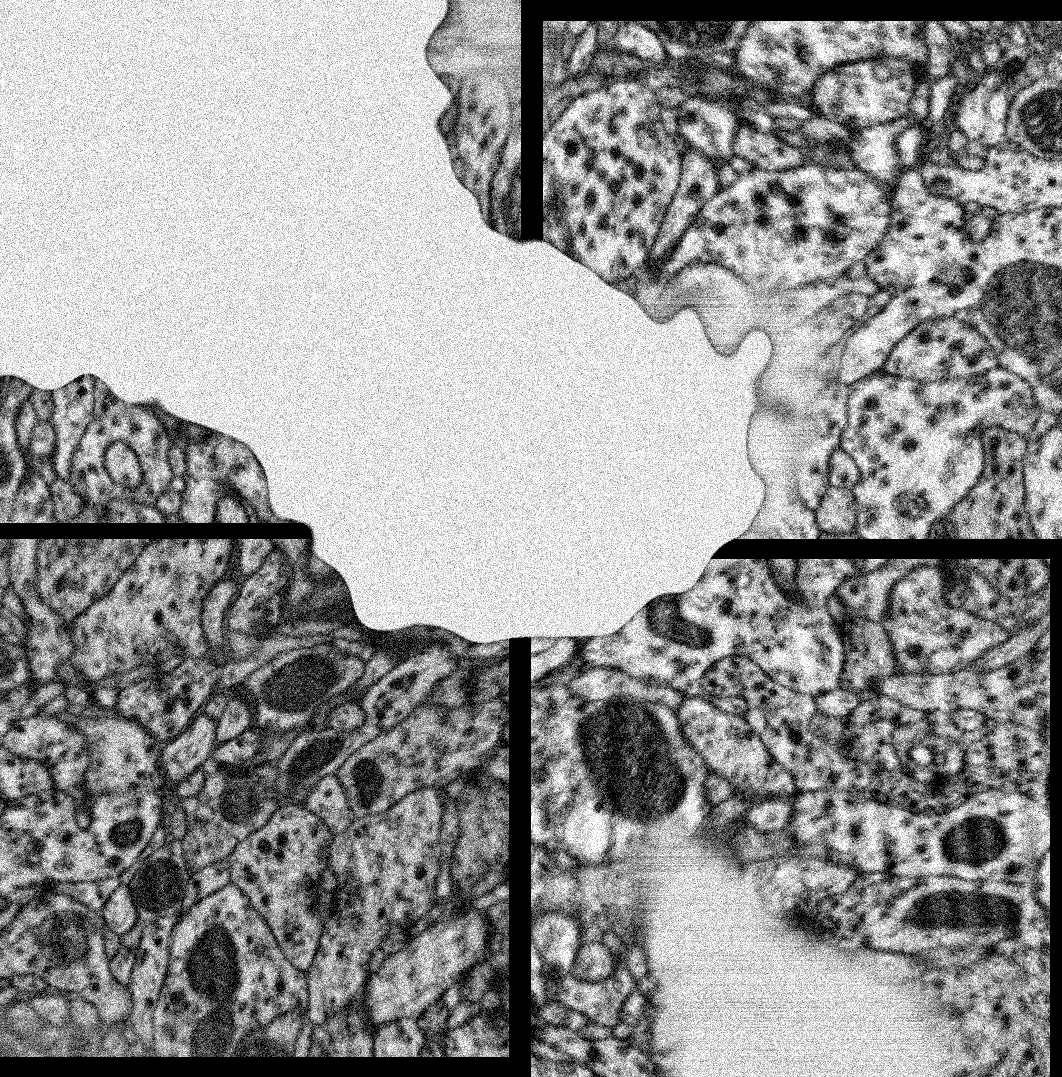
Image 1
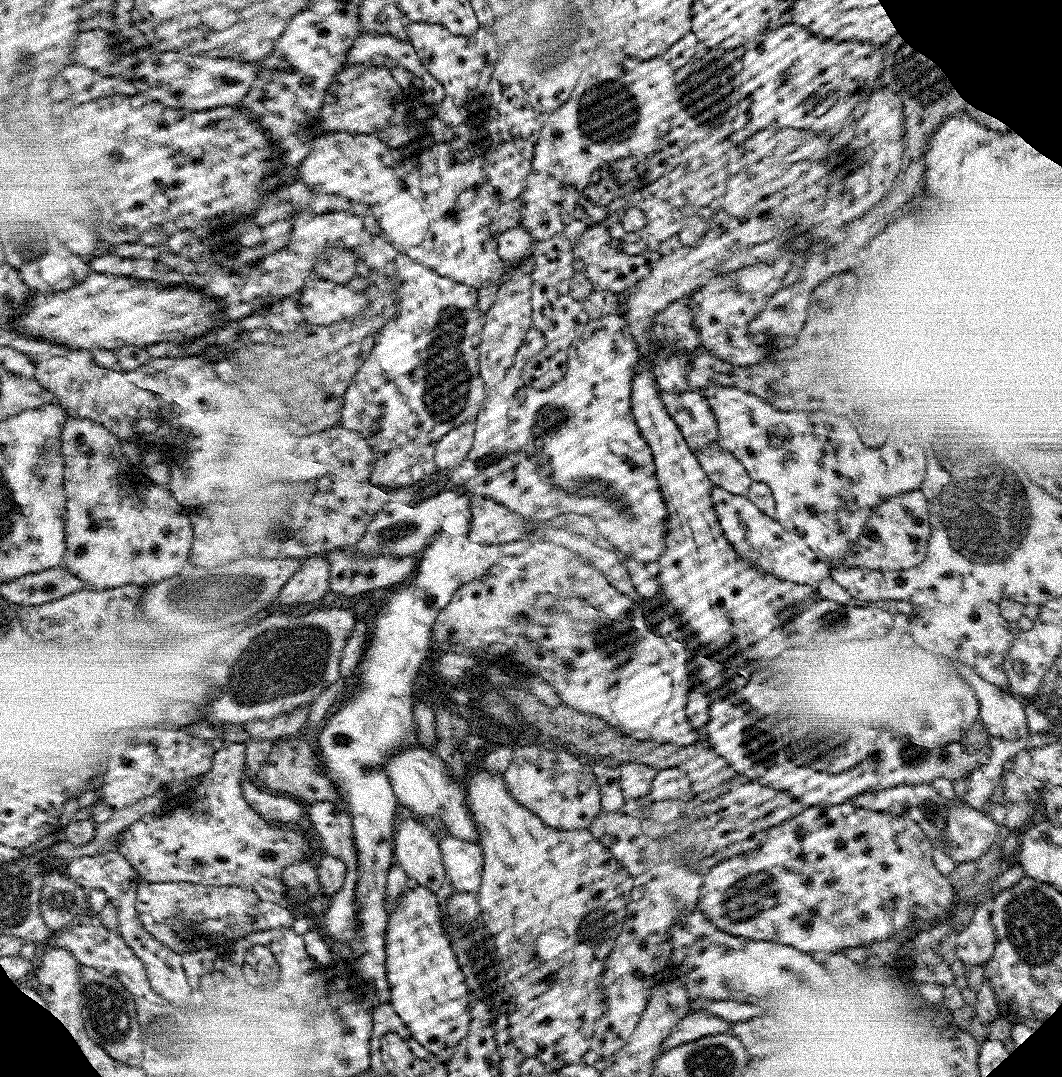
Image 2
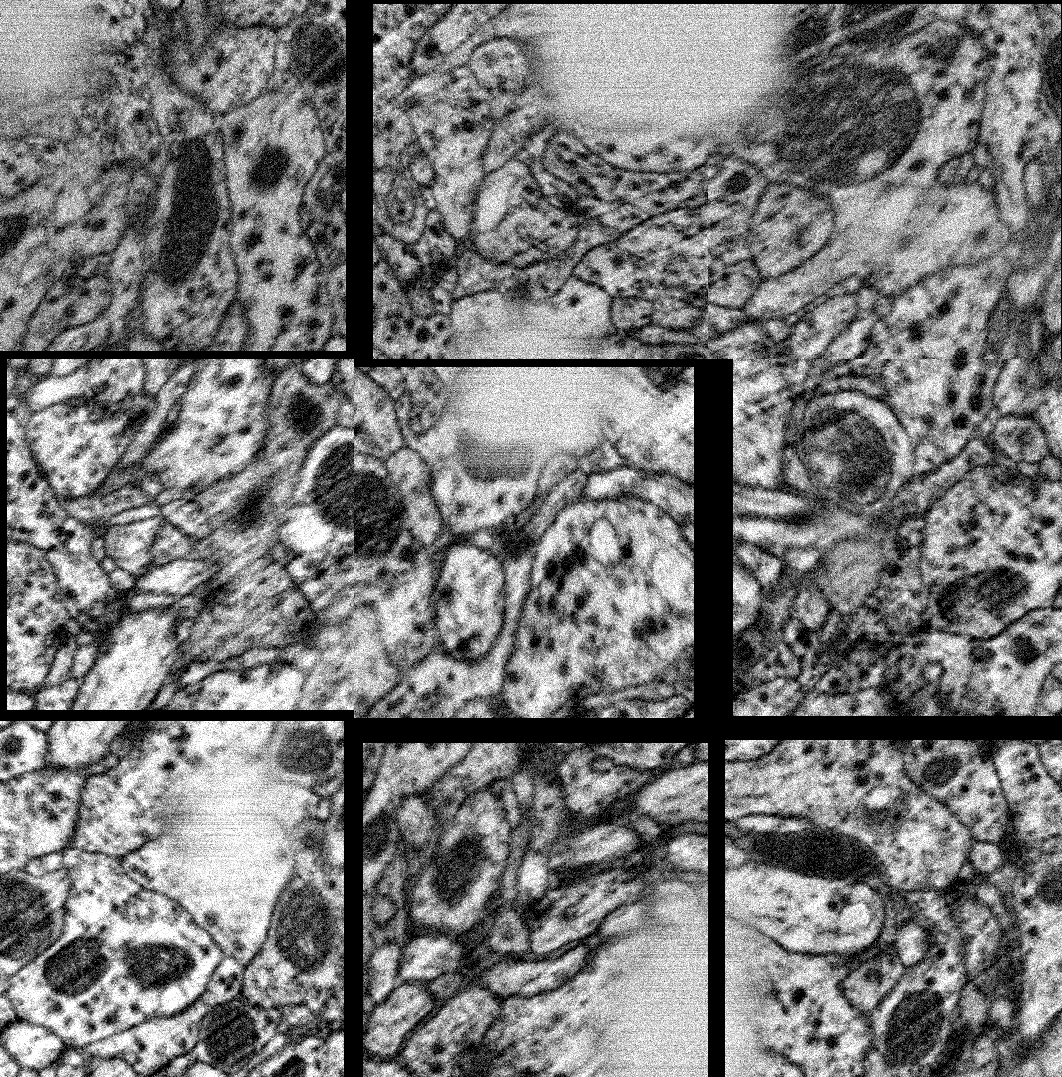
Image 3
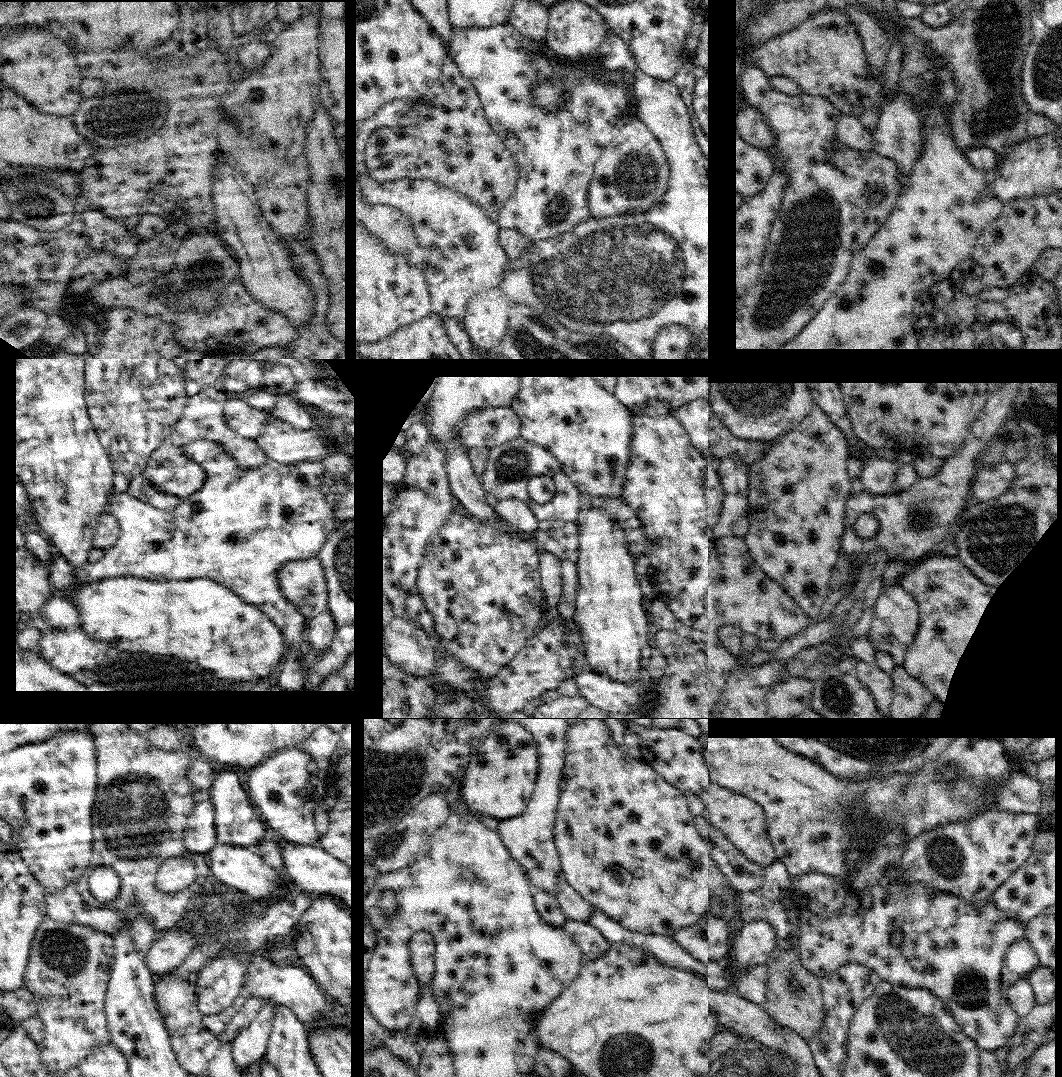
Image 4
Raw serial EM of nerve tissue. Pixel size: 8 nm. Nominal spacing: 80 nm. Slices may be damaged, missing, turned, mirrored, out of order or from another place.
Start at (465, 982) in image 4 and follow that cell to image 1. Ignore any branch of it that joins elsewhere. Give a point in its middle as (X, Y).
(670, 619)

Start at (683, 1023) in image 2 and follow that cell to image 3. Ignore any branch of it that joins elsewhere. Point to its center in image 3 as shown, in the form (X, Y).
(1055, 698)

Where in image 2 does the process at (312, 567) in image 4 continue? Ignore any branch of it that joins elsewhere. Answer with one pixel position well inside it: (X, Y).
(399, 1061)

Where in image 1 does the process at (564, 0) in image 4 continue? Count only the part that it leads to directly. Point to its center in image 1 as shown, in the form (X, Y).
(841, 474)

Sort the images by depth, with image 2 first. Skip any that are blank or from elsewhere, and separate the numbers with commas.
2, 1, 3, 4

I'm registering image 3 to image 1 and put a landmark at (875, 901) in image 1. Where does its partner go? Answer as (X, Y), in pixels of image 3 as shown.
(205, 280)

